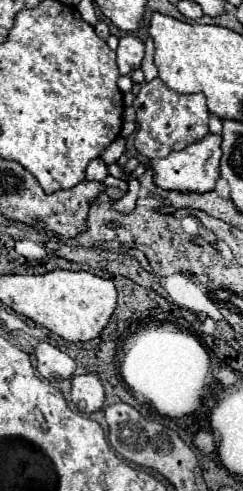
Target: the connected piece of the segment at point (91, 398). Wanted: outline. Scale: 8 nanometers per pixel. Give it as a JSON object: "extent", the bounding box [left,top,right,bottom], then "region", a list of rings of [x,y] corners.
{"extent":[70,374,104,412],"region":[[[92,374],[74,376],[70,396],[80,412],[96,412],[104,404],[104,388]]]}

